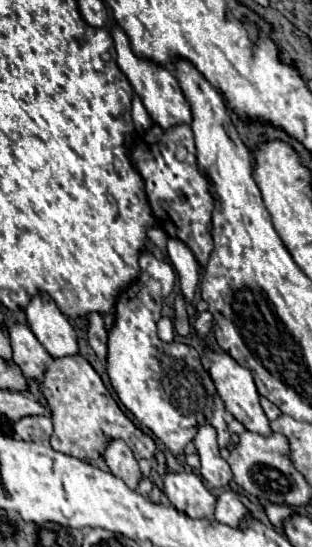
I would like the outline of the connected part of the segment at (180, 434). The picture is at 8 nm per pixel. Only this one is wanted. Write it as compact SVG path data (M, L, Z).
M144 253L140 257L140 269L142 275L138 281L120 295L116 303L116 323L108 333L108 375L118 399L174 457L182 455L186 443L198 433L202 413L204 423L210 423L216 429L220 449L230 447L232 435L224 421L224 403L216 393L210 373L204 369L198 351L188 345L164 343L156 333L156 323L162 317L162 303L176 283L172 265L156 259L152 253Z

